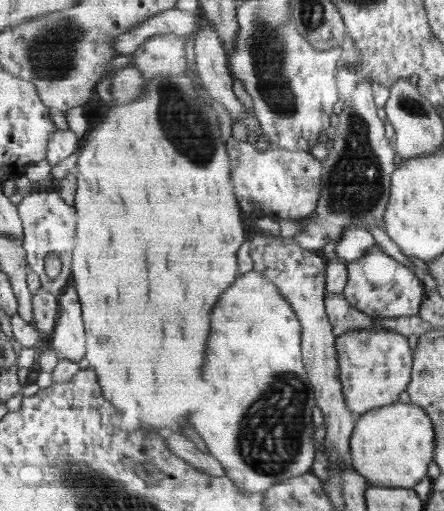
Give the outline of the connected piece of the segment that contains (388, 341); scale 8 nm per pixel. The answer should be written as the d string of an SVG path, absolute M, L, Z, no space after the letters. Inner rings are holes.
M386 330L347 332L336 339L336 347L345 402L357 416L396 403L399 394L408 390L412 381L414 350L400 333Z

